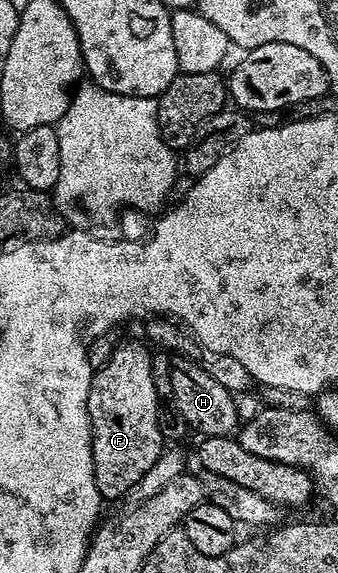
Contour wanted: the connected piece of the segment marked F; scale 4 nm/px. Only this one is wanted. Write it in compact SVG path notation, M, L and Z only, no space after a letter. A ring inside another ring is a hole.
M118 341L111 360L95 371L87 396L87 412L93 429L95 484L105 500L124 499L129 489L143 480L143 472L159 460L163 449L157 419L159 399L153 379L153 354L150 347L141 342Z

